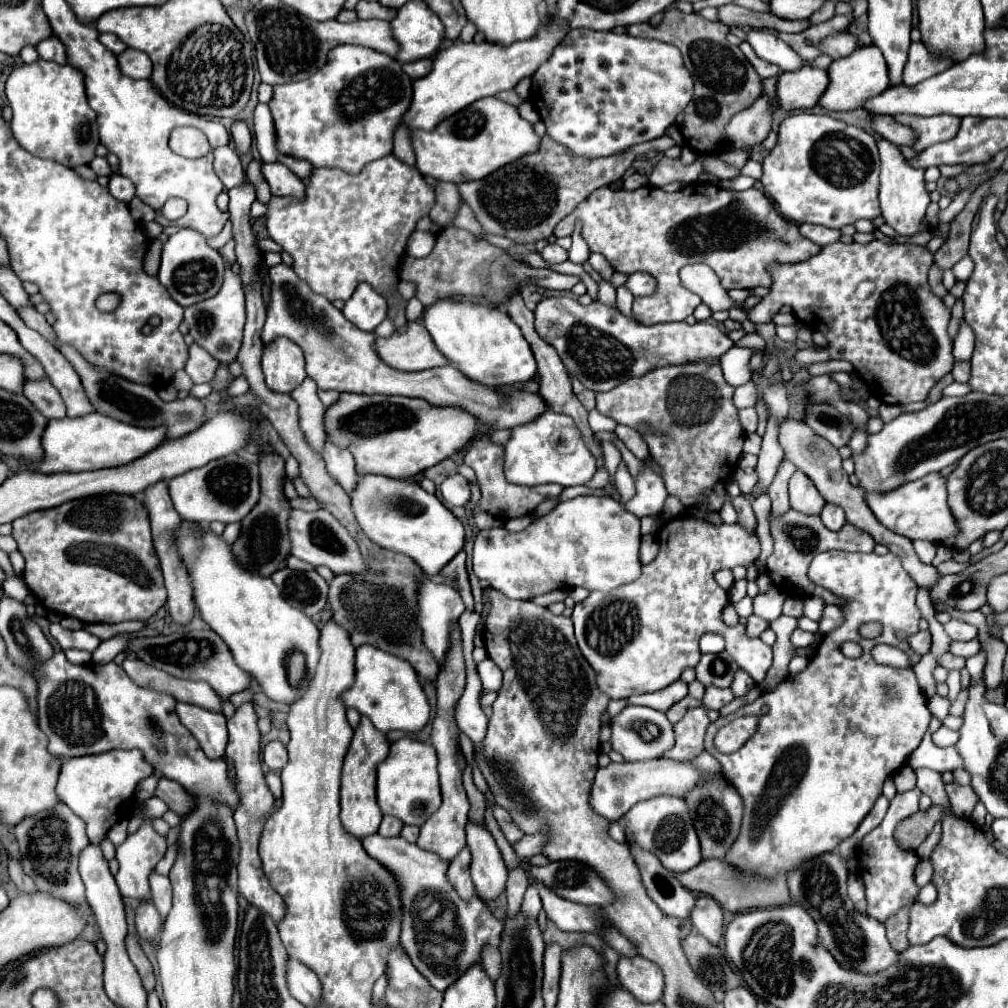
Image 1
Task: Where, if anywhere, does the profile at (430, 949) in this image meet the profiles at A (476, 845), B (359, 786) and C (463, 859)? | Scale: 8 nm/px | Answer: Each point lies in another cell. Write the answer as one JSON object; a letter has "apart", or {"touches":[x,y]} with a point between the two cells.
{"A":{"touches":[480,897]},"B":{"touches":[369,835]},"C":{"touches":[454,887]}}

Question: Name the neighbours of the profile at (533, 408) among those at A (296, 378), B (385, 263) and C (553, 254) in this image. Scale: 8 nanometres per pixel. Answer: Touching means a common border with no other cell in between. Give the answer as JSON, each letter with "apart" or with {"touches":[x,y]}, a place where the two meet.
{"A":{"touches":[298,346]},"B":{"touches":[310,286]},"C":"apart"}

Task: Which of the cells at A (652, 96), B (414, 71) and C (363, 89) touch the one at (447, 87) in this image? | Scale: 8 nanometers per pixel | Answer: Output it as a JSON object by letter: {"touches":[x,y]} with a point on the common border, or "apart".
{"A":{"touches":[551,54]},"B":{"touches":[428,73]},"C":{"touches":[410,101]}}

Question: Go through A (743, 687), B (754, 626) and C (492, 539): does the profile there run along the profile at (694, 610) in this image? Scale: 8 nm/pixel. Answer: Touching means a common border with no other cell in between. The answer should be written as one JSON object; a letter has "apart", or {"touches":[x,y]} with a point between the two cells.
{"A":{"touches":[748,674]},"B":{"touches":[748,635]},"C":{"touches":[621,584]}}

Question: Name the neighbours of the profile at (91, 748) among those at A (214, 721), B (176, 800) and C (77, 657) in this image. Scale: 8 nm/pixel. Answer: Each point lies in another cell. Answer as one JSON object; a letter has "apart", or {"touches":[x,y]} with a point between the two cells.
{"A":{"touches":[193,735]},"B":{"touches":[176,781]},"C":{"touches":[73,662]}}

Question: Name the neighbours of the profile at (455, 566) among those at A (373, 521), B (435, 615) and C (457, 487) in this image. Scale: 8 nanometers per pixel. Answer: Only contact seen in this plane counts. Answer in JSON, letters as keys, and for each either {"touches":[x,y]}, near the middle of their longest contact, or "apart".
{"A":{"touches":[450,559]},"B":{"touches":[461,599]},"C":"apart"}

